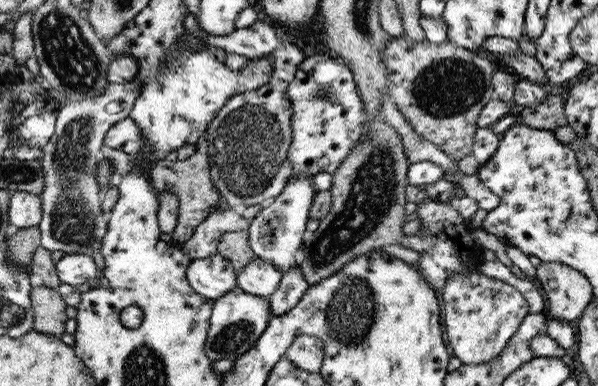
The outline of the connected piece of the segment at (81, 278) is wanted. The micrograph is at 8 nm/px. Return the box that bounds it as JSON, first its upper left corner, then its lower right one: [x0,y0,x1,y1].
[56,254,98,286]

